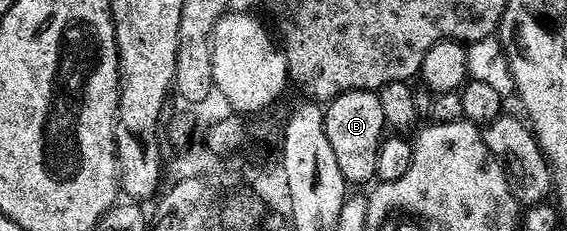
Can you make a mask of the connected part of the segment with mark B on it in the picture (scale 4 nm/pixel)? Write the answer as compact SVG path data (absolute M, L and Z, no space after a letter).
M357 89L341 93L339 97L334 97L325 106L322 126L328 135L328 144L332 146L332 151L336 155L336 164L340 167L340 175L351 186L362 185L365 181L373 182L376 171L376 155L380 151L384 140L384 134L387 132L386 120L384 119L384 107L380 107L380 99L377 92L369 89Z

